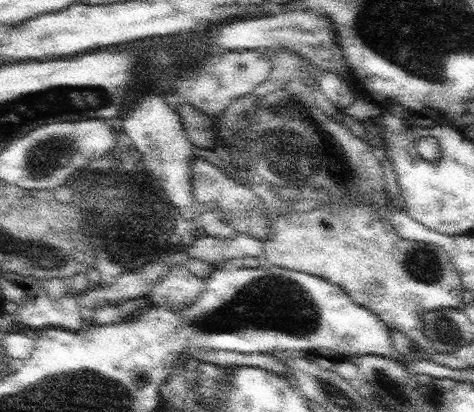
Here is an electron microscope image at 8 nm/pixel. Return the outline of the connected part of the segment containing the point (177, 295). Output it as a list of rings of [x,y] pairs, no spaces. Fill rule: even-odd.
[[[175,265],[168,271],[168,275],[161,278],[145,297],[152,305],[171,307],[174,311],[178,311],[192,305],[197,300],[201,291],[205,288],[205,283],[206,280],[191,273],[188,265]]]

